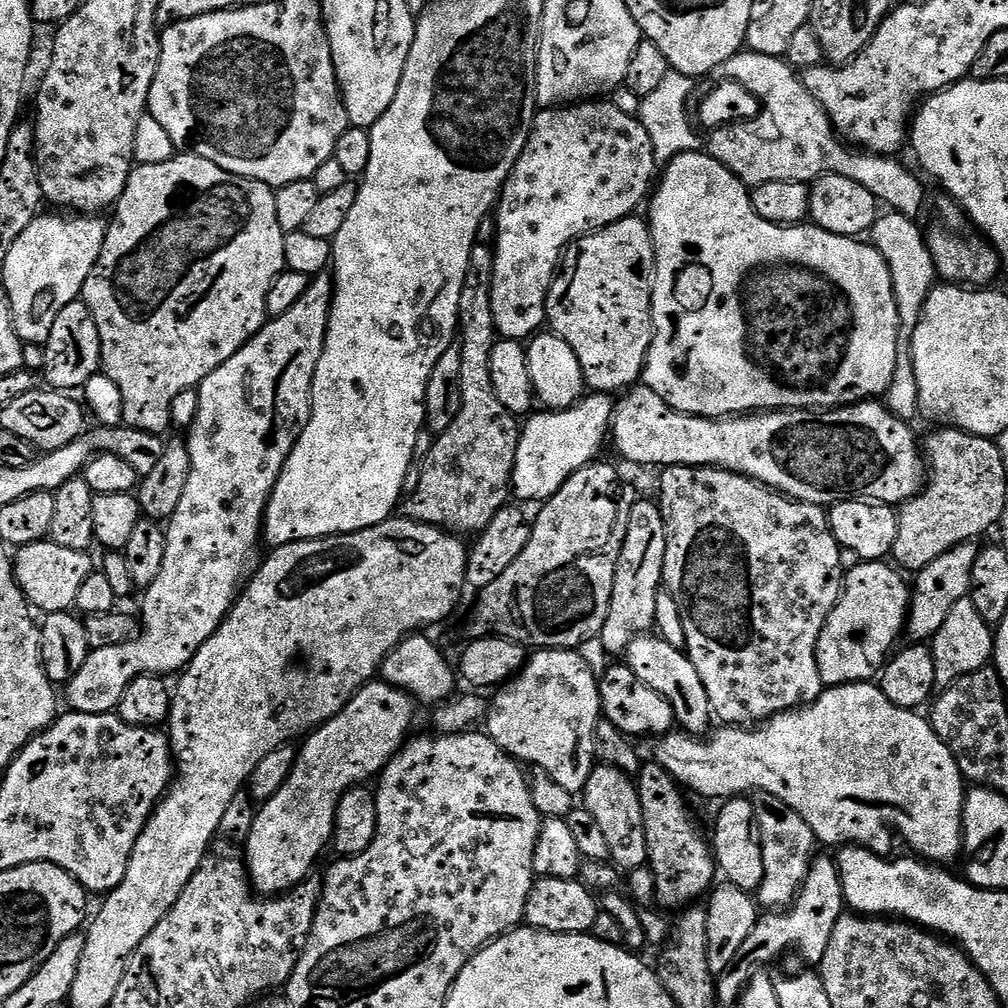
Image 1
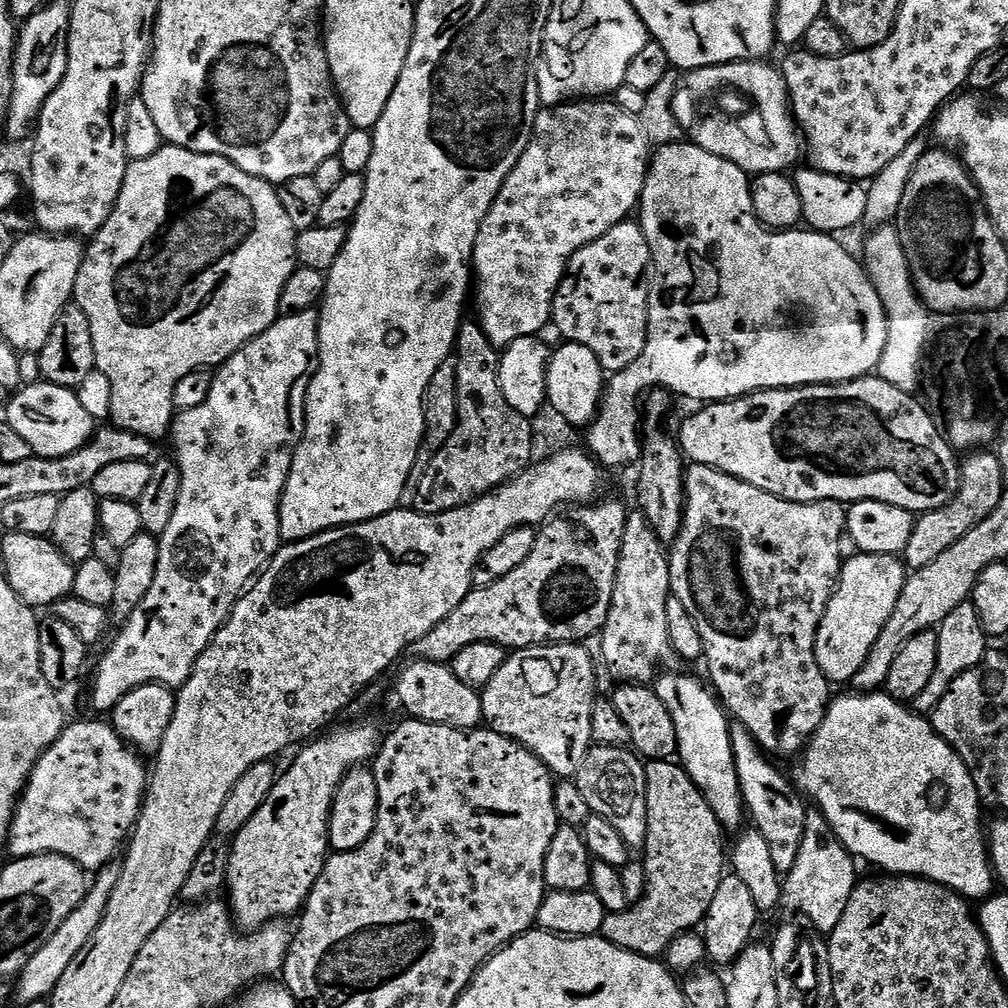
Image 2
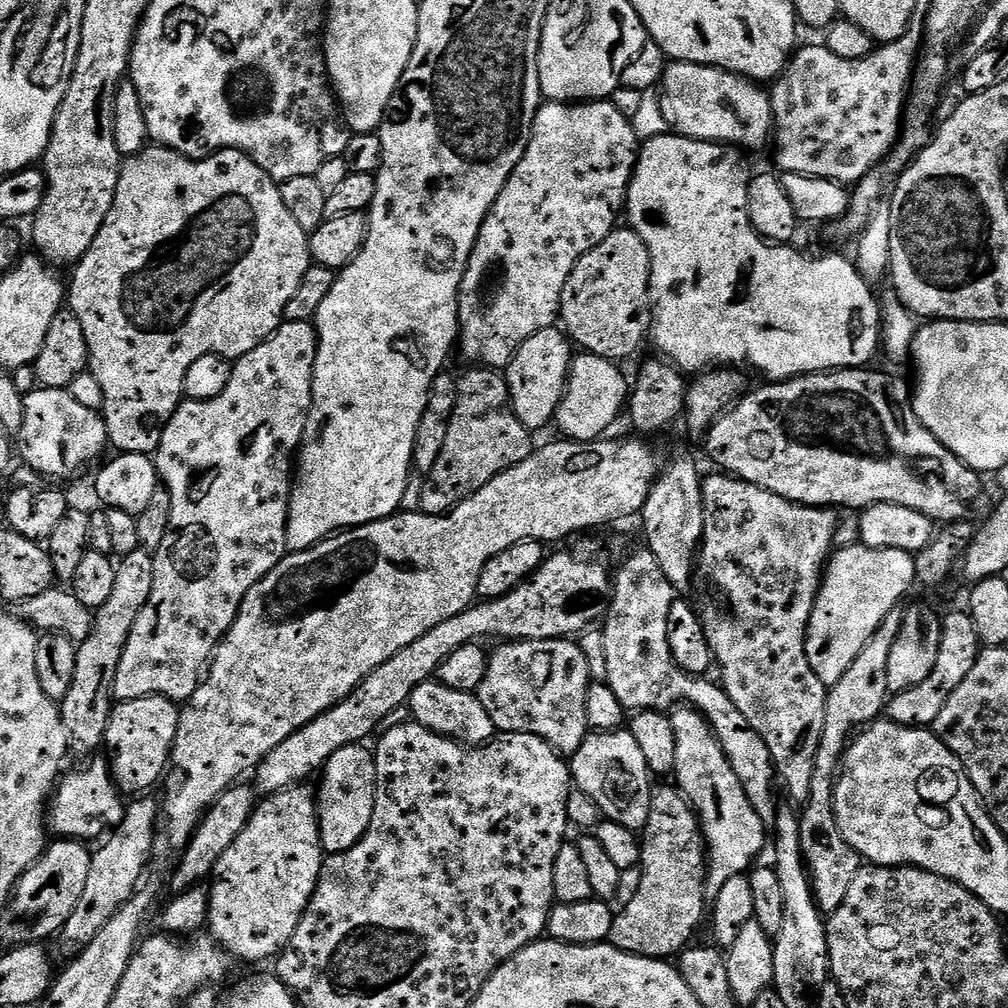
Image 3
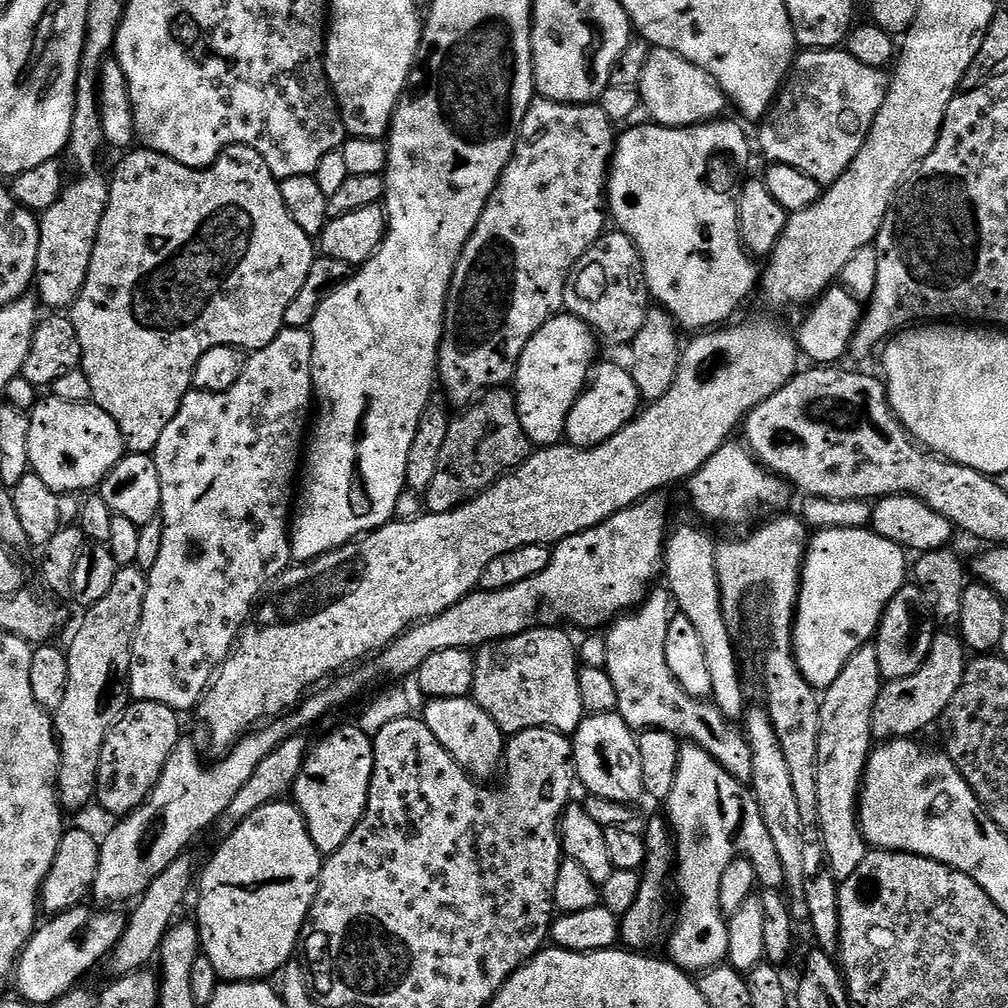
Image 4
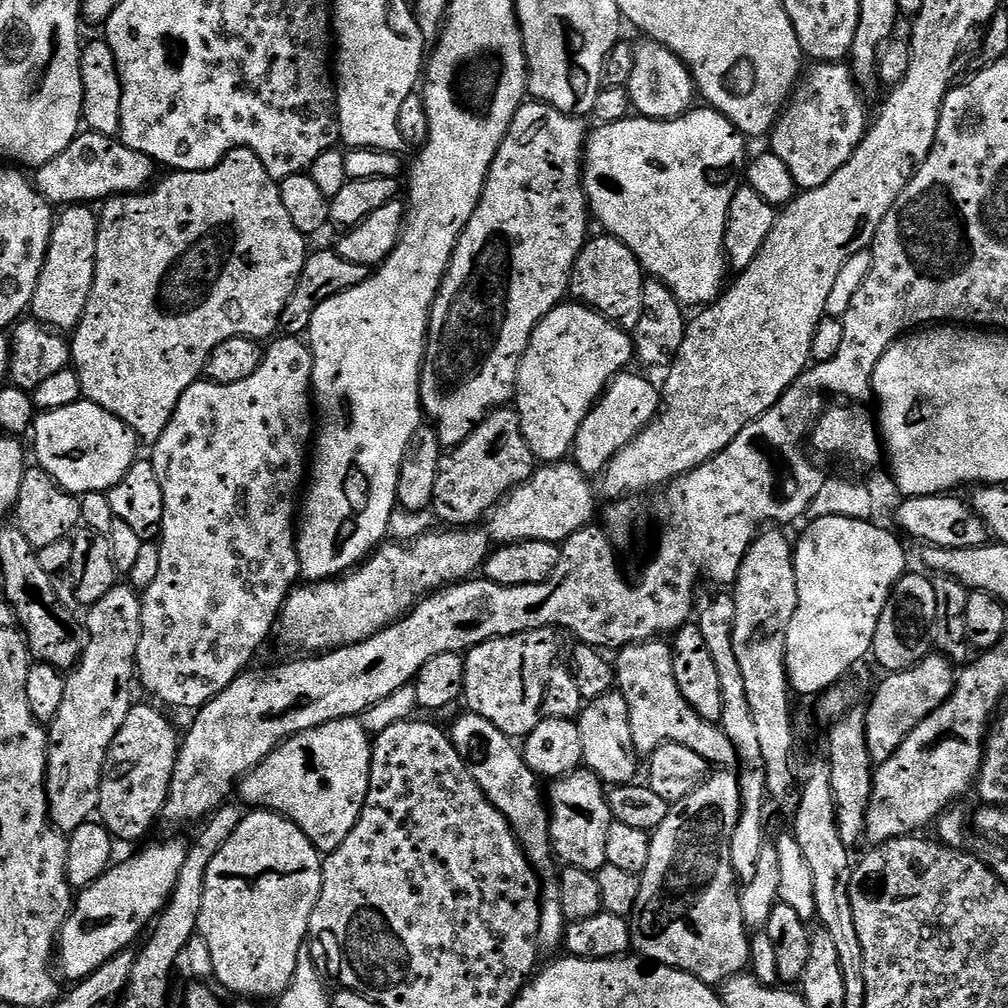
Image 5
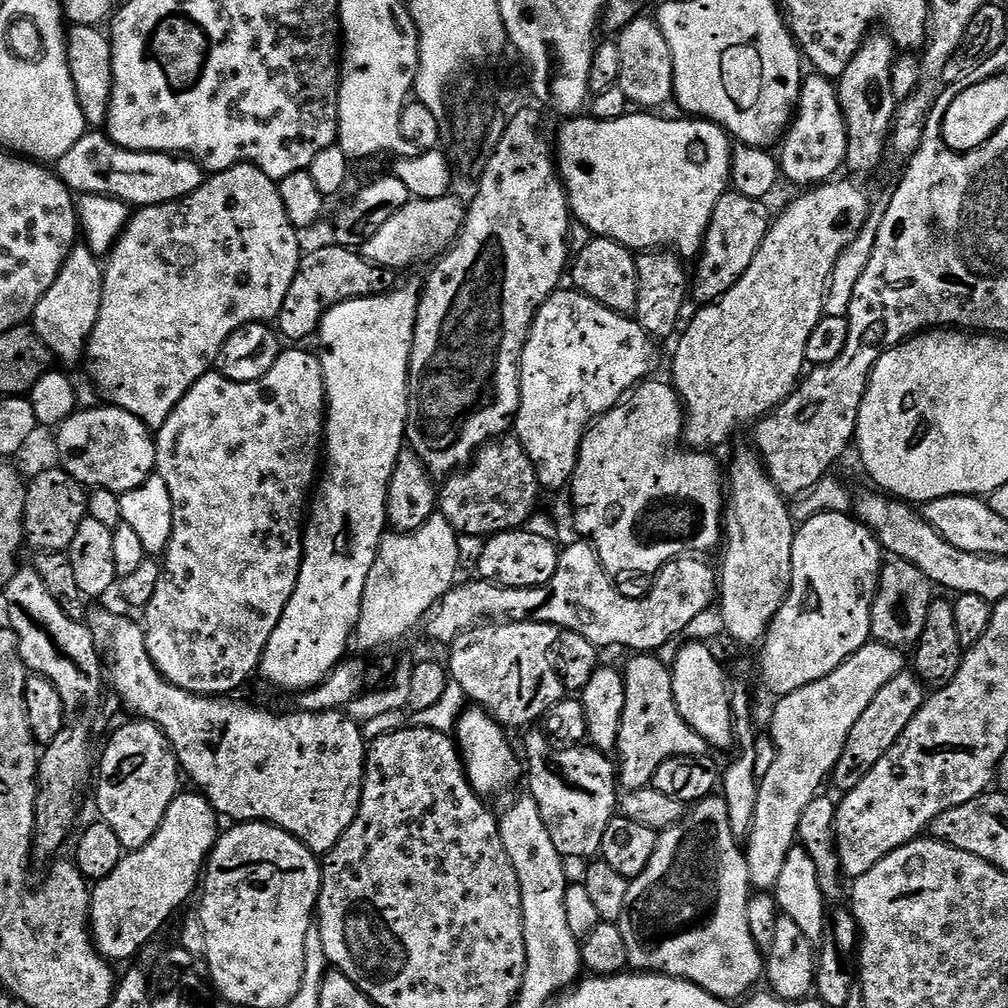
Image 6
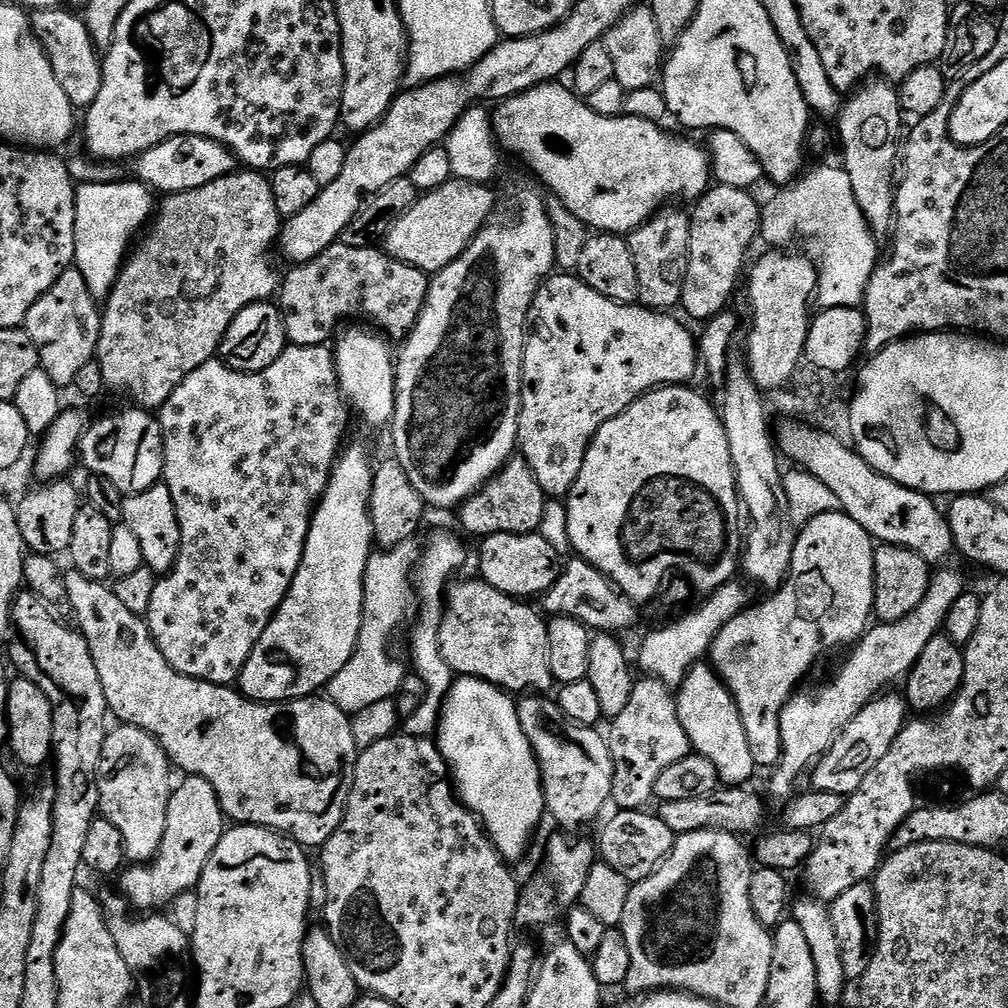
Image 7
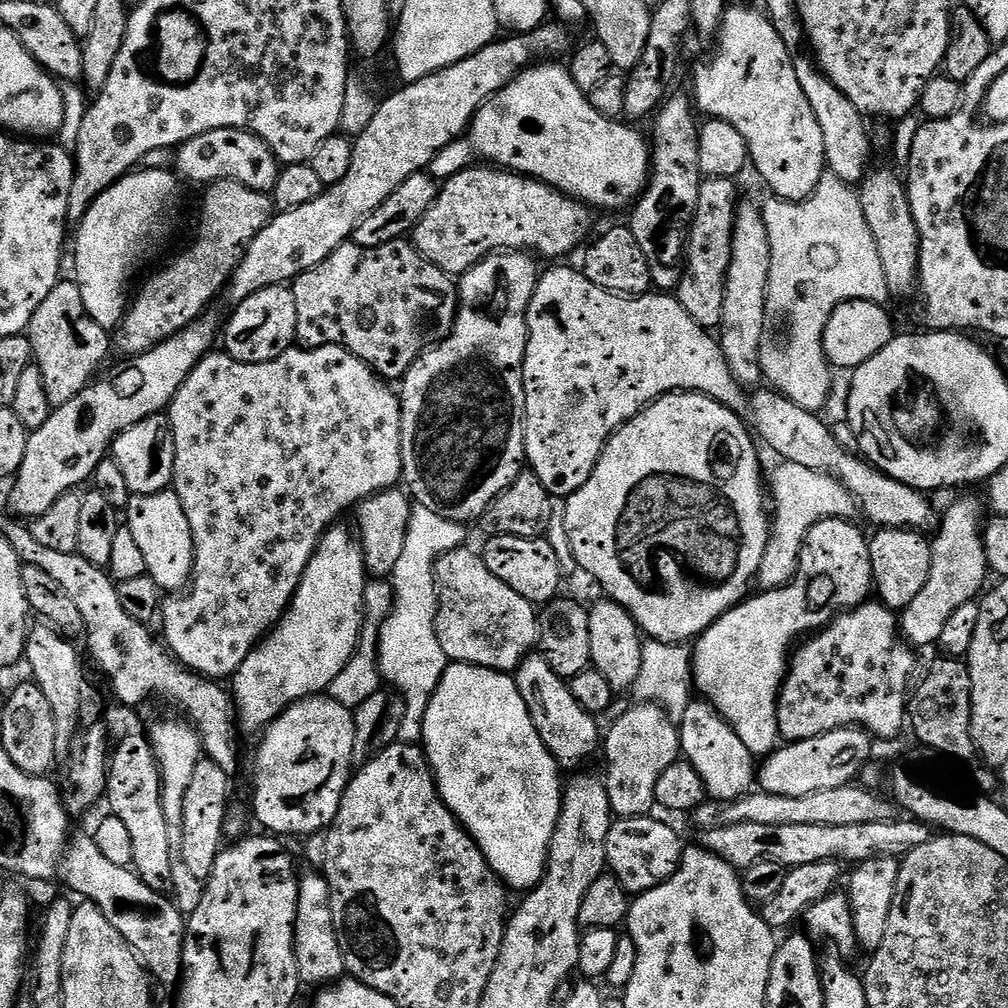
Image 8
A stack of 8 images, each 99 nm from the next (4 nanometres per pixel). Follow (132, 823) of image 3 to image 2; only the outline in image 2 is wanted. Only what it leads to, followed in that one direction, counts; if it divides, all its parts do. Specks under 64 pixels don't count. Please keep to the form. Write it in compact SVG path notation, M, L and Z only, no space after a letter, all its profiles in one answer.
M116 862L107 864L105 868L95 873L78 910L74 910L74 914L70 914L70 918L66 918L66 922L62 922L62 926L58 926L58 930L54 930L50 942L46 942L46 946L42 946L42 950L38 950L38 954L34 954L34 958L30 958L30 962L26 962L26 966L19 974L18 983L20 985L14 988L14 1000L17 1000L20 1006L51 997L52 992L58 986L58 978L62 978L62 974L66 974L66 966L70 966L70 962L74 962L78 950L82 950L82 946L86 946L90 934L94 934L94 930L98 930L98 926L106 914L110 894L114 890L114 886L118 886L119 877L120 864Z

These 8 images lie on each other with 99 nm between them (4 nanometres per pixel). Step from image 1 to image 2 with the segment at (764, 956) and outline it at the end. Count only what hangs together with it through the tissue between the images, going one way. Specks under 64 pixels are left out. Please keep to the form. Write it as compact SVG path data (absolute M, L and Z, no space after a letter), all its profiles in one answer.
M819 810L809 811L802 830L802 842L798 846L798 862L794 862L794 866L782 880L783 911L801 912L821 934L832 932L834 926L838 926L838 921L842 919L842 910L846 910L846 902L858 883L856 867L857 861L852 853L846 850L844 843L836 837L830 822L826 822Z

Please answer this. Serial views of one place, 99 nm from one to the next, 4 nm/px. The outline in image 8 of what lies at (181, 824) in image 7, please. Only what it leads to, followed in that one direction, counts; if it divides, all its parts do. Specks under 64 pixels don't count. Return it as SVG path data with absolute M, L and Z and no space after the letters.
M202 758L198 766L194 766L194 778L190 782L190 790L186 790L184 802L184 833L182 846L178 850L179 859L190 868L194 878L207 881L212 864L222 851L222 833L228 801L229 773L223 772L214 761Z

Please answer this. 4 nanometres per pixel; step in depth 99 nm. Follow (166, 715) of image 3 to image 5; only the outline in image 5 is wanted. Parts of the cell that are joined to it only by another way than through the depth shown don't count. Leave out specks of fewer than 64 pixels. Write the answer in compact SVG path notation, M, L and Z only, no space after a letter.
M133 703L130 714L122 730L114 738L108 751L108 760L104 763L102 786L100 787L99 819L117 841L140 840L161 819L164 804L168 801L170 782L174 774L176 758L180 751L181 737L176 736L176 728L159 712L159 707L151 708L148 704Z

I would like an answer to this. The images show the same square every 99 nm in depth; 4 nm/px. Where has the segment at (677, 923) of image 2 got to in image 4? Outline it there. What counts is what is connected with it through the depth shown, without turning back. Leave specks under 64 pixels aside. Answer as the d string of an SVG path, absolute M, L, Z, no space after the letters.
M660 815L652 817L644 829L644 845L647 858L641 873L638 899L634 905L621 917L620 934L625 947L632 950L644 950L654 943L664 928L664 908L666 906L666 880L670 878L674 864L674 840L668 822Z

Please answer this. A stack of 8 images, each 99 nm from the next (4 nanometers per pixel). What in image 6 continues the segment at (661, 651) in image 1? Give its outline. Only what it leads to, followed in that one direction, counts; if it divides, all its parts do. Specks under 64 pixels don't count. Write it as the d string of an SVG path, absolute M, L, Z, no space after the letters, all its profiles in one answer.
M713 794L695 805L679 824L661 831L650 866L629 883L626 902L633 922L640 927L644 960L652 967L649 969L653 973L691 980L719 1000L735 1002L747 997L759 980L761 983L766 972L766 960L754 942L754 934L750 934L750 922L746 922L750 895L748 857L745 849L736 845L739 844L738 838L727 822L724 797Z

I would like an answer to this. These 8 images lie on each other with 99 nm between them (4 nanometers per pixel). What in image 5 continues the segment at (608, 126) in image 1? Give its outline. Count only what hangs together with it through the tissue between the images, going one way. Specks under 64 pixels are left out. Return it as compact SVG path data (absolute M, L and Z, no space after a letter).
M525 102L520 105L519 110L514 114L514 122L510 122L510 130L506 134L506 138L502 138L502 146L498 146L498 154L494 158L494 162L490 166L488 171L488 177L486 178L486 186L482 190L482 198L478 202L478 206L474 210L474 214L470 218L470 222L466 222L466 226L462 230L462 234L458 238L456 243L456 249L454 254L450 258L448 263L448 269L444 275L444 280L440 284L440 289L436 295L436 300L432 304L432 311L428 313L428 341L424 347L424 365L420 371L420 407L422 409L423 415L428 416L431 423L436 429L438 438L440 439L441 445L445 449L458 448L460 444L472 433L473 430L482 423L486 417L488 417L489 411L493 408L503 408L515 397L516 394L516 379L520 373L520 359L524 357L524 352L528 348L528 343L530 338L534 334L534 330L538 326L538 322L542 322L542 318L546 318L546 314L550 314L550 310L554 310L559 304L569 295L570 292L570 281L572 278L572 268L576 264L576 259L581 250L583 250L586 241L589 239L590 231L588 232L588 220L590 224L590 209L588 206L588 195L584 192L584 177L582 175L582 161L584 159L584 145L586 143L586 127L584 128L585 121L579 116L567 116L562 114L558 110L554 110L554 106L549 104L541 104L539 102Z

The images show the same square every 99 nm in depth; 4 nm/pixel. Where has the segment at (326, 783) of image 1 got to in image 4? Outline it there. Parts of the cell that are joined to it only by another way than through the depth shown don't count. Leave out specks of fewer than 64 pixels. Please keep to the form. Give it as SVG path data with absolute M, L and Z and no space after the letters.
M292 802L264 804L246 822L223 837L224 845L212 856L212 861L198 876L200 901L196 904L195 923L200 929L202 954L210 958L221 981L267 981L268 976L288 967L297 955L300 933L308 921L308 911L320 888L322 853L316 849L308 833L304 815Z

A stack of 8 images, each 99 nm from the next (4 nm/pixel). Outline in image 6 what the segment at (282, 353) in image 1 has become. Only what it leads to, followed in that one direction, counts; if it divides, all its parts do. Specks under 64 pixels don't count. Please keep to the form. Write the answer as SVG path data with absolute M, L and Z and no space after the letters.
M277 362L270 366L265 376L257 380L228 380L219 371L209 371L195 386L178 402L178 406L166 418L164 425L155 433L156 470L155 475L166 482L166 490L170 490L172 499L172 537L168 550L162 557L162 571L157 582L154 596L143 613L144 645L148 647L150 658L156 669L174 686L187 692L197 692L199 696L224 696L232 694L253 675L257 675L260 659L264 656L266 642L270 642L270 634L274 634L274 626L284 613L284 607L296 589L300 563L304 557L302 543L302 525L305 523L306 501L310 489L318 476L318 461L322 456L322 433L324 430L325 413L316 409L316 396L312 388L319 389L321 377L299 376L285 362Z

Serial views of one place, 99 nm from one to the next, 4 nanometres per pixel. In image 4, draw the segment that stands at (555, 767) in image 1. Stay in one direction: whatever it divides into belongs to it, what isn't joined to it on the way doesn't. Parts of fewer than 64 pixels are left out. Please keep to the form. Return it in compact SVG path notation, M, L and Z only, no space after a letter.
M537 626L528 629L528 631L510 636L503 640L494 640L491 644L484 644L475 653L476 669L474 670L474 686L472 687L471 699L475 700L478 706L482 706L482 710L486 710L486 714L490 714L490 718L494 718L494 722L505 732L505 734L515 734L526 730L527 728L554 728L558 732L565 734L575 733L585 718L586 709L584 707L584 699L580 693L580 668L576 664L576 648L572 645L572 640L563 632L560 626Z

